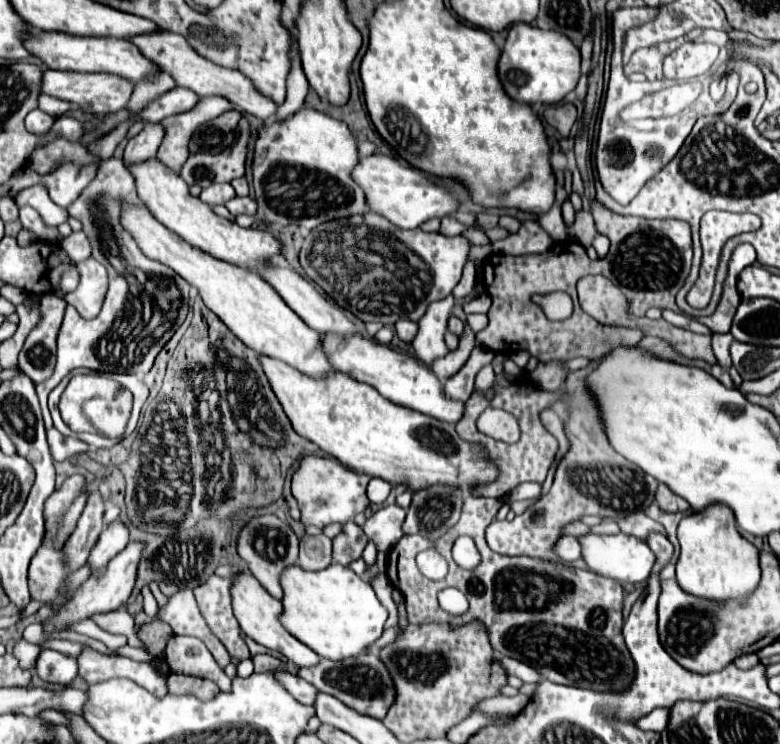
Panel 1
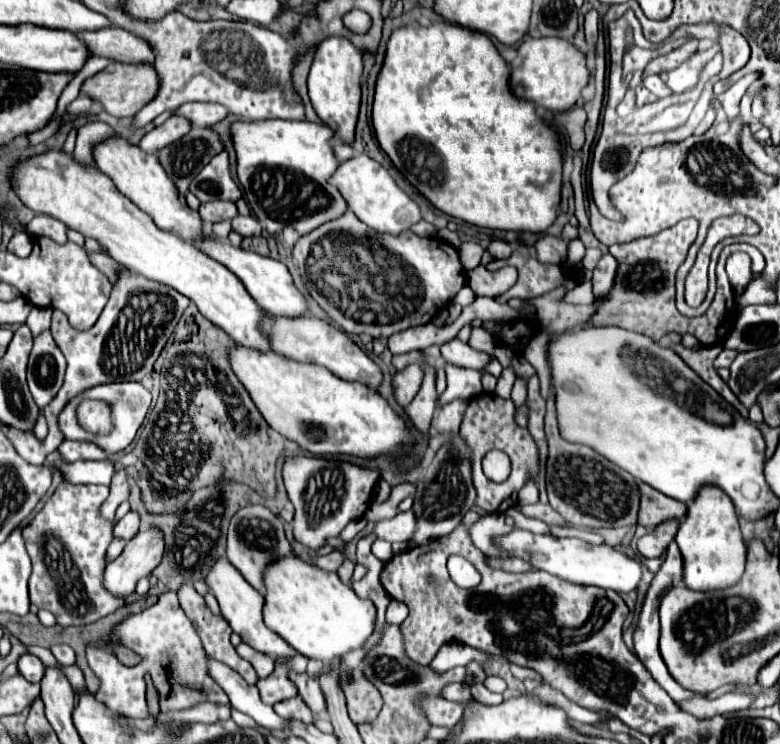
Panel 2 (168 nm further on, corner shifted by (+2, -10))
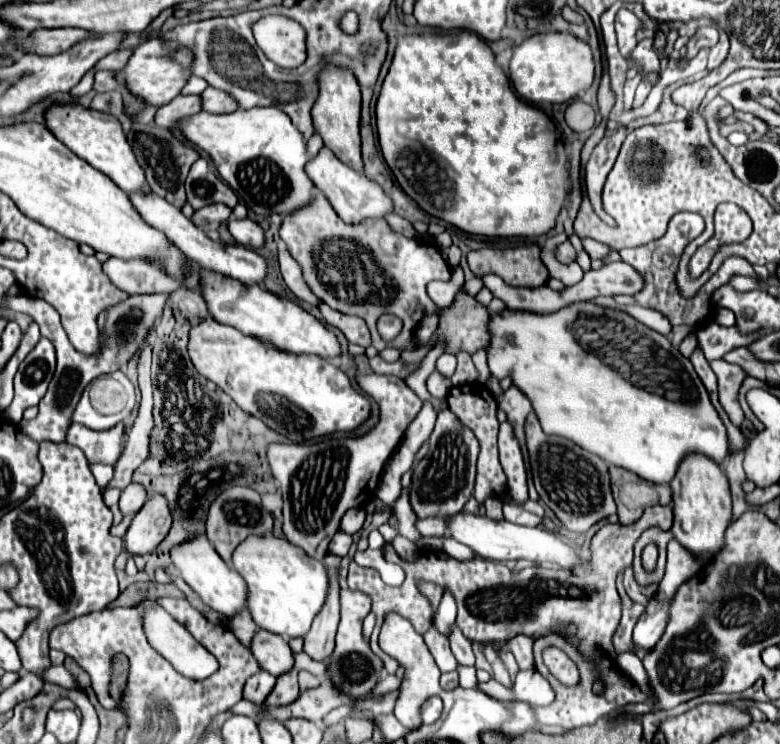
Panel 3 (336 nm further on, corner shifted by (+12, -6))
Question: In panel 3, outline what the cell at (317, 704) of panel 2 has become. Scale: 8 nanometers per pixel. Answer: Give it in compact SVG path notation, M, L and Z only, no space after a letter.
M258 630L252 638L250 650L258 660L260 668L270 672L272 676L282 676L294 668L294 656L288 642L272 632Z

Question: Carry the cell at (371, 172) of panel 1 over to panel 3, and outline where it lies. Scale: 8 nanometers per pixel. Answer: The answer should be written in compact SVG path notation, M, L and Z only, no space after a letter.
M322 148L320 154L306 164L306 174L316 184L316 188L324 192L336 214L348 224L360 224L368 218L384 218L386 214L394 212L394 202L390 196L386 196L382 186L374 184L374 180L370 180L370 176L366 176L364 172L358 172L340 162L328 148Z

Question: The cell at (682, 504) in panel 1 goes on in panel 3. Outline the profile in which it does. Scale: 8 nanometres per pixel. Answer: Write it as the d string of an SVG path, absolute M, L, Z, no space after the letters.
M610 466L610 478L620 524L634 524L634 520L638 520L648 506L672 504L672 490L668 484L646 482L618 466Z

